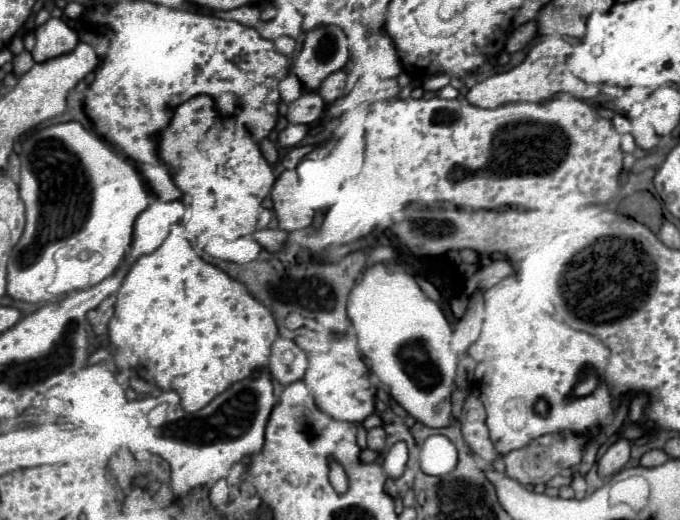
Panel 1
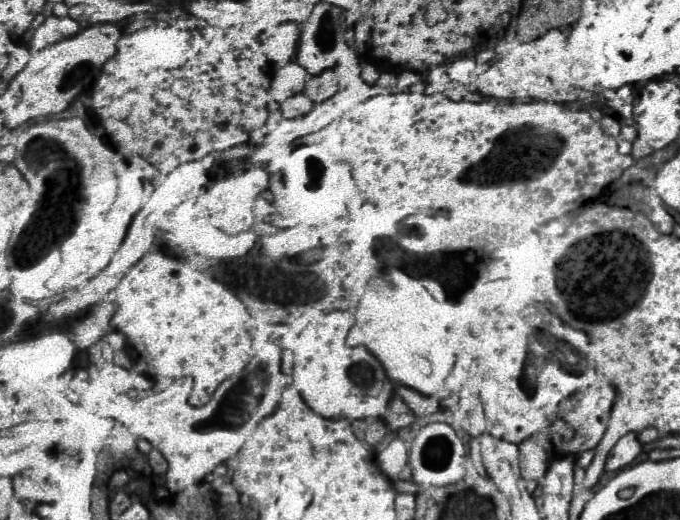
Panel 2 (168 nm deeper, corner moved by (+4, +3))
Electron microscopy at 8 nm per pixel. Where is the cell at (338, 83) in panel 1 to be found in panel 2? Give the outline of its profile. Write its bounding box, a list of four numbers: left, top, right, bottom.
[305,69,339,103]

